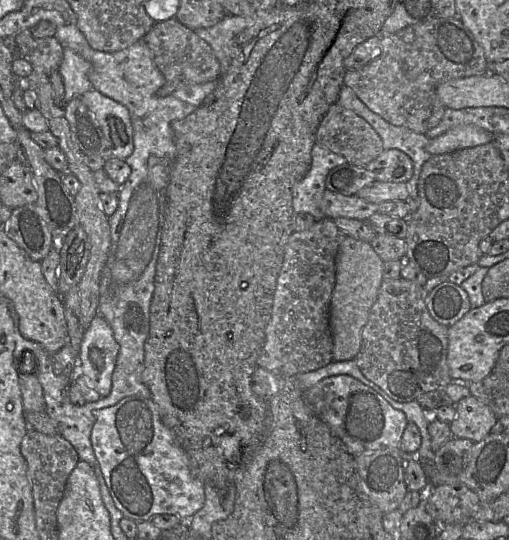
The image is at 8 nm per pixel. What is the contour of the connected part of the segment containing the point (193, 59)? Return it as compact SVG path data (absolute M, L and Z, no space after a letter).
M175 17L156 21L142 39L167 83L200 84L219 78L220 63L210 45Z

